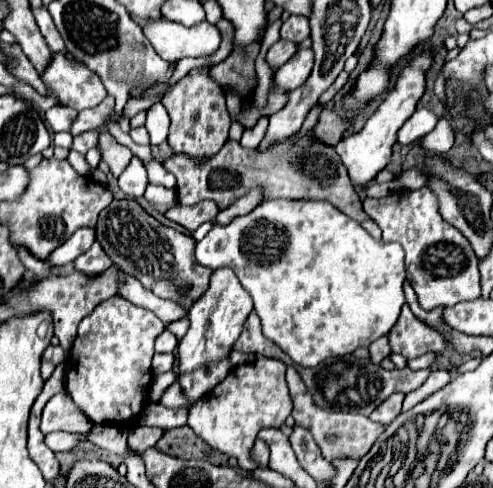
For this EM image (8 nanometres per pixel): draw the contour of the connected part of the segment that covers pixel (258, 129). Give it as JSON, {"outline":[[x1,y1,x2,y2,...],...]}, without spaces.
{"outline":[[261,116,261,118,257,120,257,126,253,126,251,130,245,128,243,138,241,138,241,146,245,146,245,148,257,148,259,142,263,140,263,136,265,136,267,124,269,124,269,118,267,118,267,116]]}

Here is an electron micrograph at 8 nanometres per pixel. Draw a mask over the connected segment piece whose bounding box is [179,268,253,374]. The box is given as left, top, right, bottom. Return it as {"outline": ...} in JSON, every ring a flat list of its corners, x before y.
{"outline":[[219,268,211,276,209,290,191,306,189,320,191,326,179,344,179,372,195,372,211,362,221,362,231,354,233,344,243,332,243,324,253,310,251,296,239,284,239,278,231,268]]}

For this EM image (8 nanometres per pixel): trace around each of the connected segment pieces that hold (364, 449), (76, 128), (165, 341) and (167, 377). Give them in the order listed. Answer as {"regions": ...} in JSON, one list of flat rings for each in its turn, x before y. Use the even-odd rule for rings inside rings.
{"regions":[[[293,366,287,368,287,384,289,384,289,390,291,390,291,398,293,398,293,412,291,412,291,416,295,418,295,424,303,426,305,430,309,430,309,432,313,434,317,446,321,448,323,458,329,460,329,462,345,460,345,458,361,460,361,458,371,450,371,446,373,446,373,442,377,440,377,436,385,430,383,424,373,422,371,418,359,414,357,410,355,410,355,412,353,412,353,410,336,412,331,409,319,408,319,406,313,402,313,398,311,398,311,394,307,392,307,388,305,388,305,384,303,384,299,372,297,372],[327,434,337,434,337,436,339,436,337,442,335,442,335,444,327,442,327,440,325,440]],[[107,96,107,98,105,98,101,104,97,104,95,108,79,112,79,116,77,116,77,120,73,122,73,126,71,126,69,132,71,132,73,136,77,136,77,134,83,134,83,132,87,132,87,130,95,130,99,124,105,122,107,116,113,114,113,110,115,110,115,100,111,100,111,96]],[[167,330,155,342,155,352,173,352,175,348,177,348,177,338]],[[165,372,165,374,157,374,153,376,153,382,151,382,151,398,157,402,157,398,161,396,161,392,175,380,175,374,173,372]]]}

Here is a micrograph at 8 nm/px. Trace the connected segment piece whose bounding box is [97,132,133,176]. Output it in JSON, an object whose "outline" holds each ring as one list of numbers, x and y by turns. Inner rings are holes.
{"outline":[[109,132,99,134,97,150,99,150,99,154,101,154,101,160,105,160,105,162,109,164,113,176,119,176,121,170,123,170,123,168,129,164,129,160,133,158,131,150,129,150,127,146,119,144,119,142,109,134],[113,166,115,166,117,170,113,170]]}

